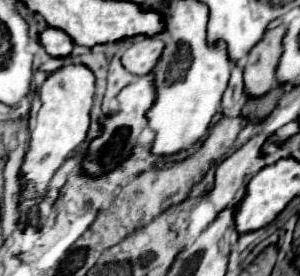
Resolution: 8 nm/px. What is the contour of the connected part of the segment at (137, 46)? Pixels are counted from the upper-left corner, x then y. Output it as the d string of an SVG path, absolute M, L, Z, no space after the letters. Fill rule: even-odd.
M140 37L122 55L122 65L134 75L148 75L150 69L154 69L162 49L164 49L164 43L160 39Z

